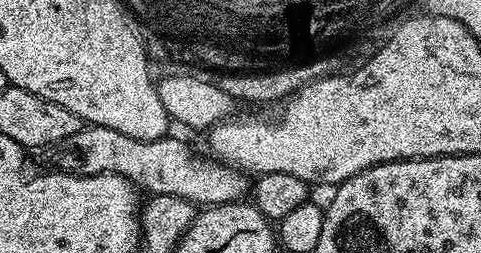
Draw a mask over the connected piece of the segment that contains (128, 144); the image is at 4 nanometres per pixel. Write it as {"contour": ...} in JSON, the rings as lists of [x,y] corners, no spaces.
{"contour":[[[86,125],[76,131],[76,135],[68,135],[68,139],[60,139],[60,143],[37,150],[36,157],[40,164],[46,165],[42,167],[59,173],[75,173],[78,177],[115,173],[131,181],[139,190],[147,189],[147,194],[176,195],[188,199],[195,207],[226,205],[230,201],[242,201],[245,193],[247,196],[248,177],[241,169],[225,161],[202,158],[194,153],[188,142],[174,136],[145,141],[120,135],[120,131],[112,131],[112,127]]]}

